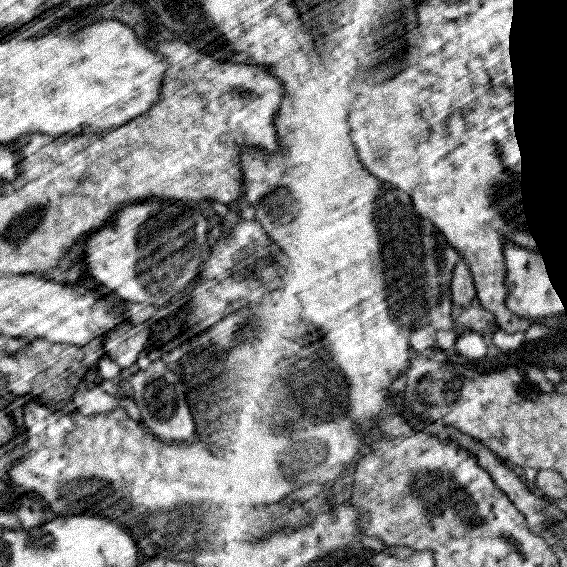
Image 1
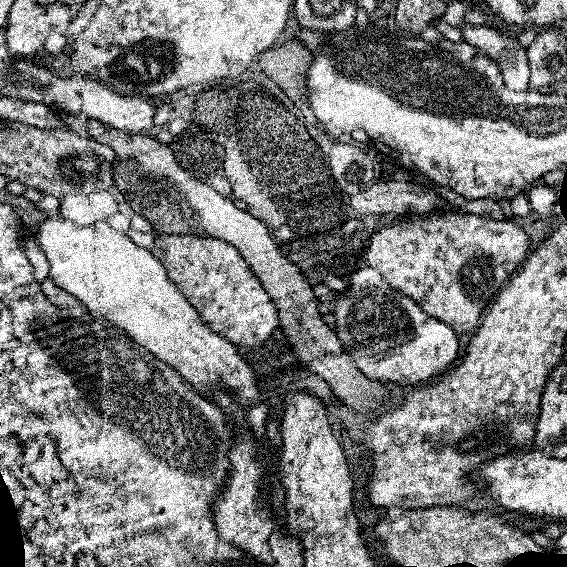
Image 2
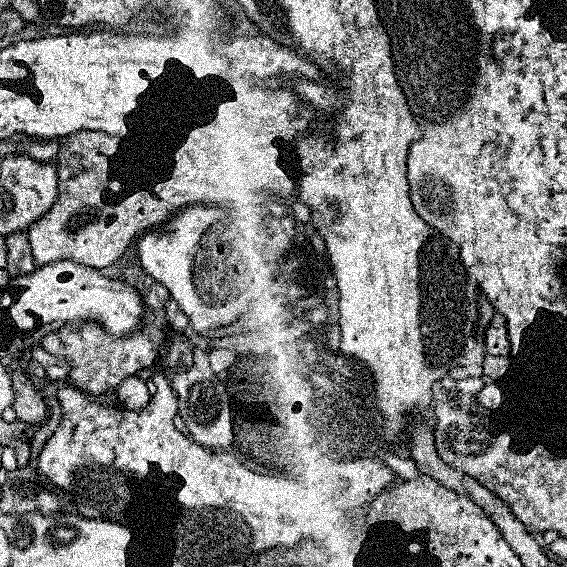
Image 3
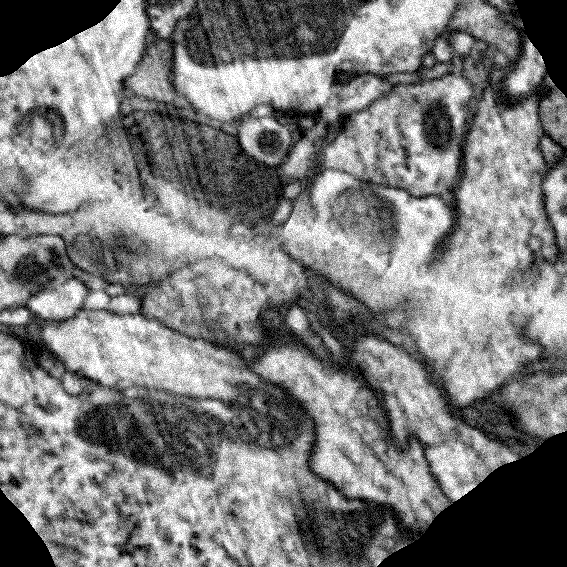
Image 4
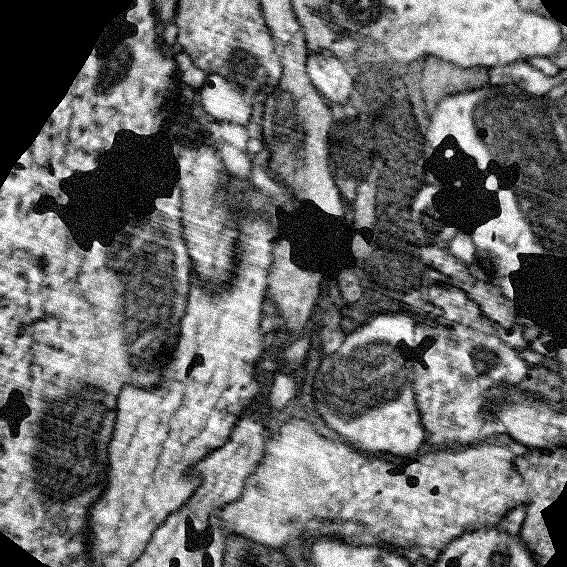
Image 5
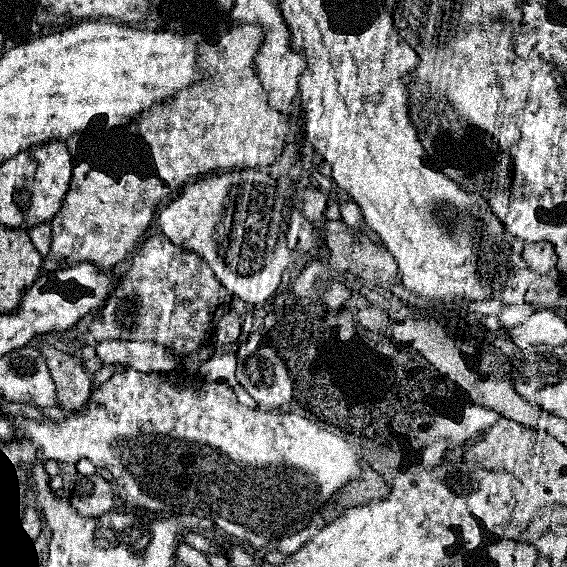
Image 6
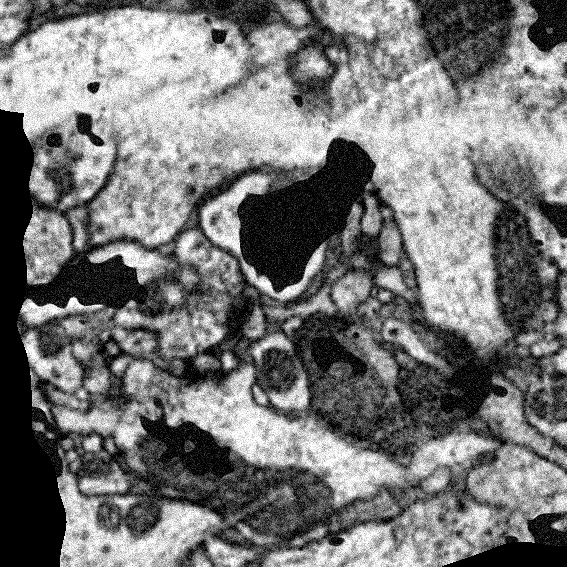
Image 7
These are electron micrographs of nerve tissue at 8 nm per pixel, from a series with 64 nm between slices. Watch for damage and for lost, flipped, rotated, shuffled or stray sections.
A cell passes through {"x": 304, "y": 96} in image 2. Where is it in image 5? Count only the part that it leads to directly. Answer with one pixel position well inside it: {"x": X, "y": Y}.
{"x": 439, "y": 76}

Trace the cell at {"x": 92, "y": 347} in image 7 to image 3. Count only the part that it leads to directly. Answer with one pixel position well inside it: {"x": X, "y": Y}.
{"x": 31, "y": 409}

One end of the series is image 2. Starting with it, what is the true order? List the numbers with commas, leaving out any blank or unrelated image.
2, 4, 5, 6, 7, 3, 1

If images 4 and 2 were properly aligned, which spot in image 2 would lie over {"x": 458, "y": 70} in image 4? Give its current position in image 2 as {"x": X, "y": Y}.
{"x": 525, "y": 221}

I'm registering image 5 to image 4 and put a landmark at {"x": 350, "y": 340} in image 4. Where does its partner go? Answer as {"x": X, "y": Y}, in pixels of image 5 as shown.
{"x": 255, "y": 394}

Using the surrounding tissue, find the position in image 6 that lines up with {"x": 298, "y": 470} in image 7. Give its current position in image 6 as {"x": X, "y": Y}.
{"x": 290, "y": 469}

